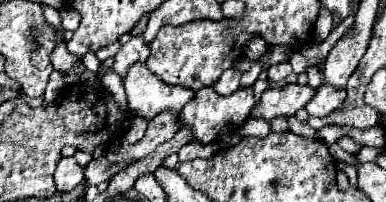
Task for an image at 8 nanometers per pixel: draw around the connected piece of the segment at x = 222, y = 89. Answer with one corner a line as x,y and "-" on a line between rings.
227,69
215,83
213,83
213,89
227,97
227,95
233,95
237,89
239,89
239,79
241,79
241,73
235,71
235,69

